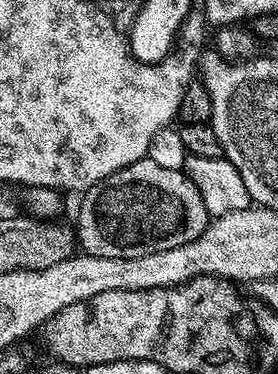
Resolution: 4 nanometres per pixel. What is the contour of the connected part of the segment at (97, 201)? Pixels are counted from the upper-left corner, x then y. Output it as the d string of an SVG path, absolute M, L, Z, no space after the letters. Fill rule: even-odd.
M148 157L114 172L81 198L84 199L80 202L80 215L74 221L74 233L79 249L99 258L141 258L147 254L166 252L198 240L210 221L206 204L202 204L202 196L187 173L184 170L158 168L158 164L151 162Z

